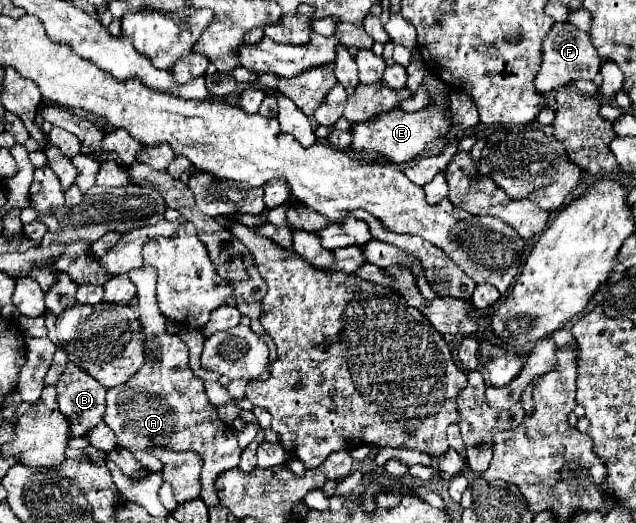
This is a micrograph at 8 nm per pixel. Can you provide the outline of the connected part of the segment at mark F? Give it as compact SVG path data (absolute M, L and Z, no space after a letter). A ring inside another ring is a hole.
M557 22L543 42L543 64L537 74L537 82L535 82L537 92L541 92L541 94L553 92L553 90L563 88L575 80L593 80L601 68L601 62L603 60L587 32L577 30L569 22L565 22L565 24Z

